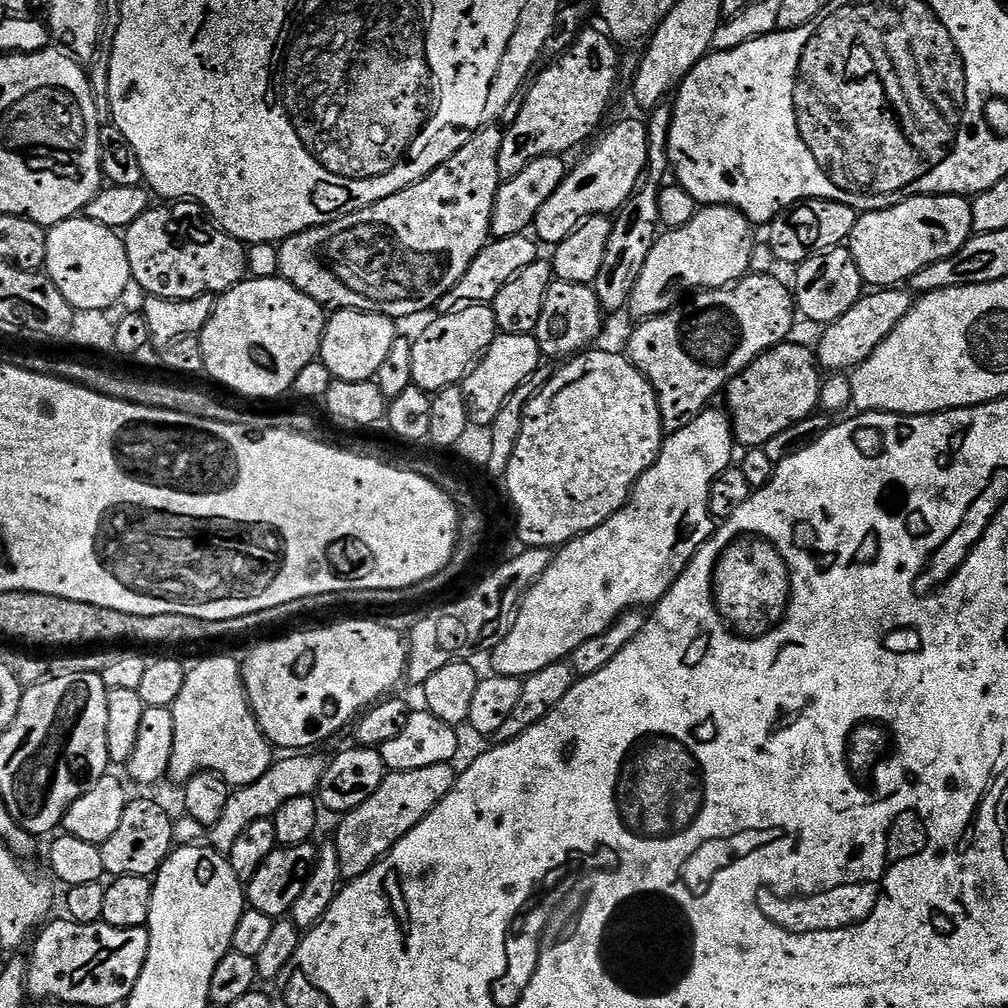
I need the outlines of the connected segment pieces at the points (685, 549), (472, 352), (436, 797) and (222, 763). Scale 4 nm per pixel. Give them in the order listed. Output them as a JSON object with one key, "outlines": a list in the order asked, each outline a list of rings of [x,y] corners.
{"outlines":[[[[705,410],[701,412],[695,420],[691,420],[682,430],[671,433],[671,435],[665,439],[664,445],[660,448],[658,458],[640,476],[640,480],[632,488],[632,494],[628,503],[625,504],[623,508],[619,508],[609,520],[602,522],[602,526],[598,526],[594,530],[584,533],[583,536],[577,536],[575,540],[568,541],[567,544],[563,545],[563,547],[553,555],[550,566],[542,574],[542,578],[533,588],[529,588],[527,595],[524,596],[524,600],[520,604],[520,613],[514,622],[514,626],[510,630],[510,634],[506,634],[506,638],[500,640],[500,644],[497,648],[491,649],[490,656],[492,656],[492,664],[496,667],[493,669],[495,669],[499,675],[518,676],[523,678],[551,664],[567,661],[569,657],[571,657],[572,652],[578,650],[578,646],[582,646],[582,642],[590,642],[590,638],[602,634],[610,625],[616,623],[616,619],[618,619],[622,613],[631,612],[633,610],[644,610],[649,606],[655,606],[659,604],[660,599],[672,589],[674,582],[686,570],[686,566],[694,558],[696,551],[712,536],[714,521],[708,509],[710,486],[718,474],[722,474],[728,468],[733,467],[734,464],[734,460],[732,460],[734,437],[732,435],[731,419],[729,419],[723,411],[720,411],[721,413],[712,411],[713,410]]],[[[488,304],[461,306],[455,312],[445,312],[435,318],[433,324],[425,326],[420,337],[412,340],[410,354],[414,362],[413,385],[429,394],[459,385],[498,334],[496,315]]],[[[439,764],[422,766],[422,770],[388,772],[382,786],[378,786],[378,790],[374,790],[362,806],[343,813],[334,837],[341,877],[345,881],[357,880],[398,841],[406,838],[406,834],[410,834],[410,830],[414,830],[414,826],[418,826],[418,822],[422,822],[422,818],[426,818],[426,814],[430,814],[430,810],[434,810],[434,806],[438,806],[450,790],[454,790],[458,775],[457,769],[454,769],[452,764]]],[[[208,656],[187,669],[182,694],[171,707],[174,718],[174,754],[167,779],[187,782],[199,772],[215,772],[233,789],[258,782],[274,762],[273,745],[258,726],[244,693],[242,664],[232,656]]]]}

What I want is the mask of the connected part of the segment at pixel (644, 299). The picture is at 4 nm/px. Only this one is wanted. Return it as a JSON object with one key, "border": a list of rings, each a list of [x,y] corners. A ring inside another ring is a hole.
{"border":[[[701,207],[686,226],[665,231],[657,239],[632,291],[630,312],[636,318],[661,316],[677,307],[683,292],[727,288],[744,279],[752,264],[752,232],[754,226],[736,208]]]}

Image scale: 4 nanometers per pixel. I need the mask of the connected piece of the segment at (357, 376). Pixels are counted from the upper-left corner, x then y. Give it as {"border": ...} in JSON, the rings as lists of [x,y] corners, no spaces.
{"border":[[[353,308],[333,311],[324,326],[319,359],[332,371],[335,379],[346,382],[372,380],[386,354],[390,354],[390,346],[394,346],[398,335],[396,324],[393,317],[377,312],[356,312]]]}

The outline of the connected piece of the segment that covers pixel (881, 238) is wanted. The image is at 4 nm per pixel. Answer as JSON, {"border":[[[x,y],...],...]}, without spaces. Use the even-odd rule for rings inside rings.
{"border":[[[915,196],[909,200],[903,200],[900,204],[896,204],[892,208],[883,208],[877,212],[865,212],[857,215],[856,225],[851,234],[848,235],[846,247],[852,253],[854,262],[858,266],[860,276],[864,280],[865,285],[871,286],[876,290],[887,290],[893,286],[903,285],[914,274],[918,274],[918,270],[922,270],[926,266],[930,266],[934,262],[938,262],[942,258],[950,258],[958,250],[962,250],[962,246],[967,242],[968,237],[973,235],[972,231],[972,205],[965,197],[962,196]]]}

